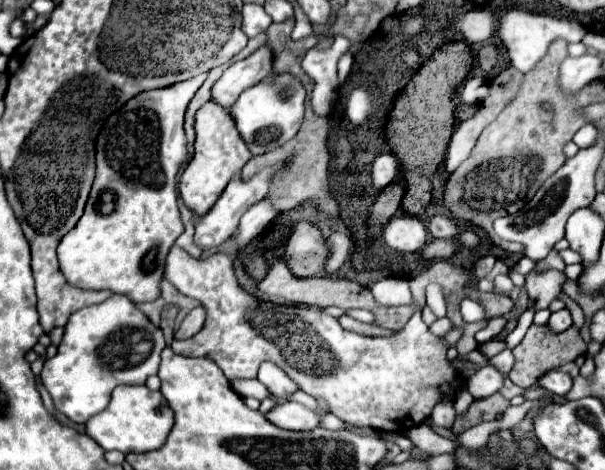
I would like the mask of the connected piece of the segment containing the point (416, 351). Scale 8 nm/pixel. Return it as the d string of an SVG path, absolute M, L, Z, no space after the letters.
M174 246L166 260L164 276L186 296L196 298L206 310L206 324L204 328L188 340L174 340L172 350L182 356L212 356L212 360L222 368L226 378L256 378L258 366L264 360L272 360L278 364L292 380L298 382L300 390L308 392L314 398L324 398L332 412L350 424L362 428L378 428L378 430L408 430L412 426L422 424L432 414L432 408L440 402L440 398L454 396L460 388L462 380L450 366L446 358L446 348L438 336L434 336L428 326L420 318L420 310L408 320L406 328L392 336L362 336L350 330L344 330L338 318L326 314L322 308L296 308L296 306L282 306L258 300L250 292L246 292L234 274L234 260L224 254L216 252L204 260L192 258L182 248Z

